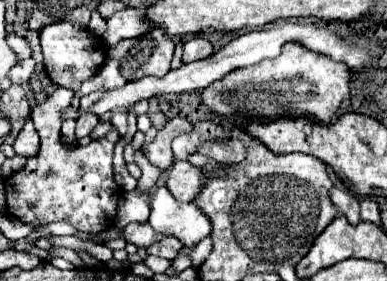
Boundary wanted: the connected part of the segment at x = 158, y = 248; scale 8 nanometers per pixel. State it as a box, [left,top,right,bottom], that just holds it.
[148,237,182,261]

